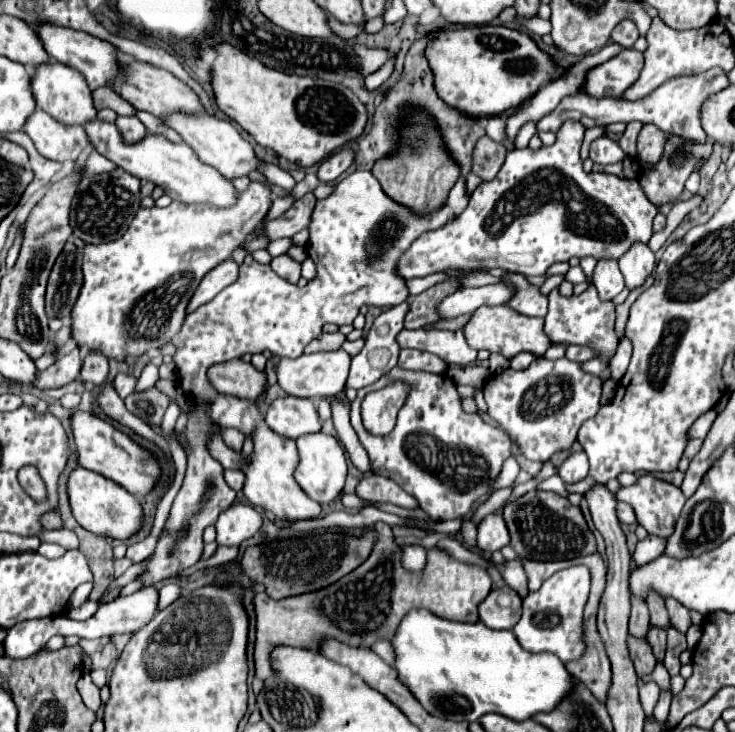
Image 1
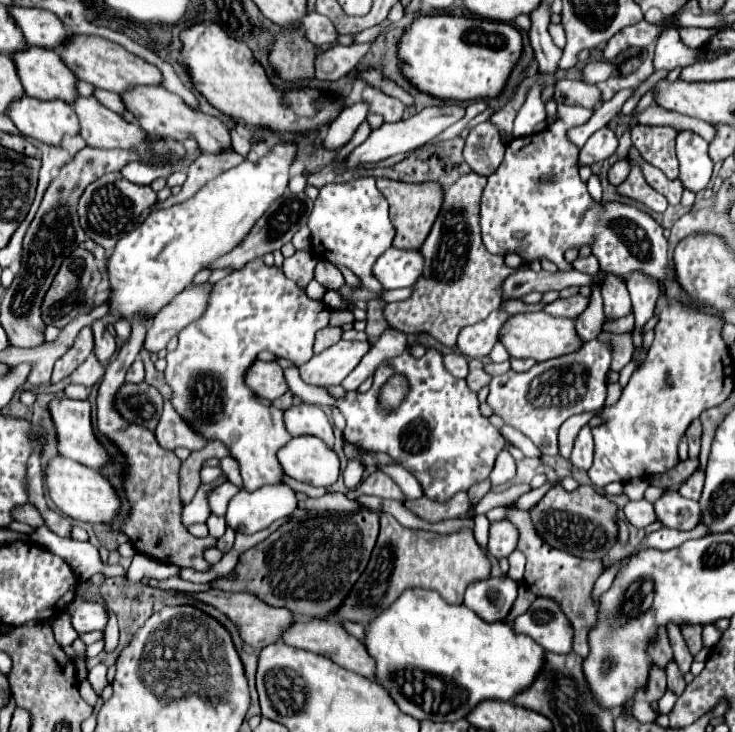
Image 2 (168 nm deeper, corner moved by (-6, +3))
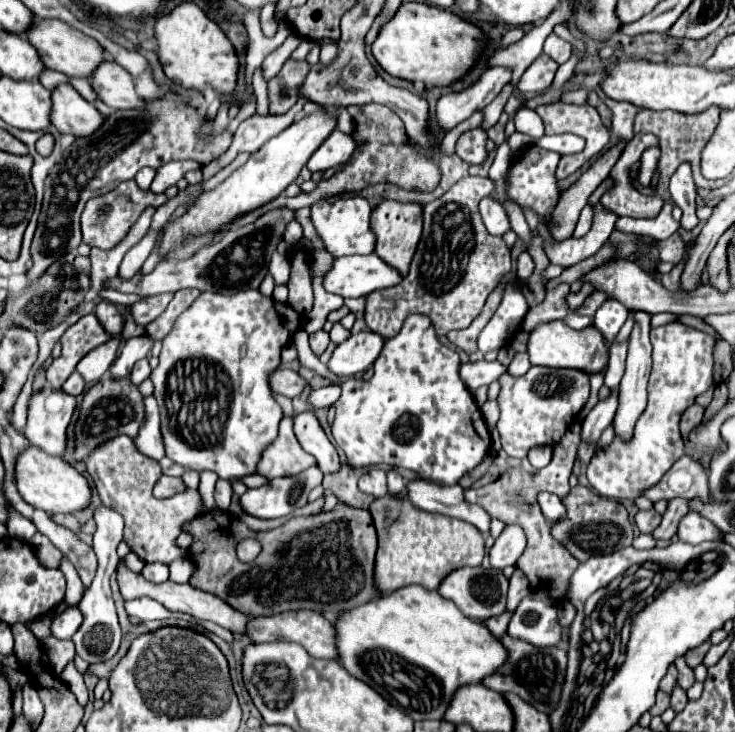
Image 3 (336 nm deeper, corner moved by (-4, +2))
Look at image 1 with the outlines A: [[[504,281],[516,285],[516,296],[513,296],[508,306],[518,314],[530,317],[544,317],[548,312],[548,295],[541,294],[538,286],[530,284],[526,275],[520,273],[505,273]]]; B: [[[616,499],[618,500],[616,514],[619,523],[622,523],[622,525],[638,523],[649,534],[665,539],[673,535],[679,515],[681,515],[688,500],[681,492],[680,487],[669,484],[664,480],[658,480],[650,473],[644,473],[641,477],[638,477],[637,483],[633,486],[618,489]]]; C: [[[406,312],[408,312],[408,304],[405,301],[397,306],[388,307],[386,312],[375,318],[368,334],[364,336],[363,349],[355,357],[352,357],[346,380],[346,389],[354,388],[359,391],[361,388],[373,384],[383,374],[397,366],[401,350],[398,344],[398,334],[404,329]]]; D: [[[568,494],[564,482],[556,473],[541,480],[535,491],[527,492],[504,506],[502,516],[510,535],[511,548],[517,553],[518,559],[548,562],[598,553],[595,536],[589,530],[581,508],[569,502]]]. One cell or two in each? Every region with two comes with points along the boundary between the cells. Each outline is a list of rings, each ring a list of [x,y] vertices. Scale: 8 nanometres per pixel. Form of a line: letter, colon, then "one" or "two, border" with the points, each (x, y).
A: one
B: two, border (618, 501), (624, 501), (631, 506), (637, 522)
C: one
D: two, border (535, 491), (554, 490), (566, 497)

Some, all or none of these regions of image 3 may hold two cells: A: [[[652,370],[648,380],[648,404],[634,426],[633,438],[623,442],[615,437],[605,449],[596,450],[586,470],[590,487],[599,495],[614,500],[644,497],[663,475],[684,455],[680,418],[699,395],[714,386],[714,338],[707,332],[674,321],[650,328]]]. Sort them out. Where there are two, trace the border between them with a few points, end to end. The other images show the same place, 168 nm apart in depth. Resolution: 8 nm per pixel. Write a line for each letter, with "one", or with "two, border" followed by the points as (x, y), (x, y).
A: one

